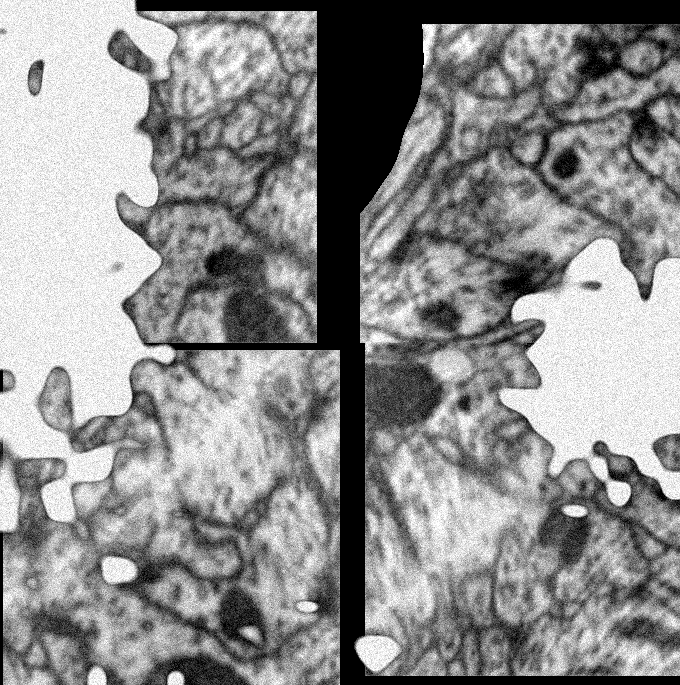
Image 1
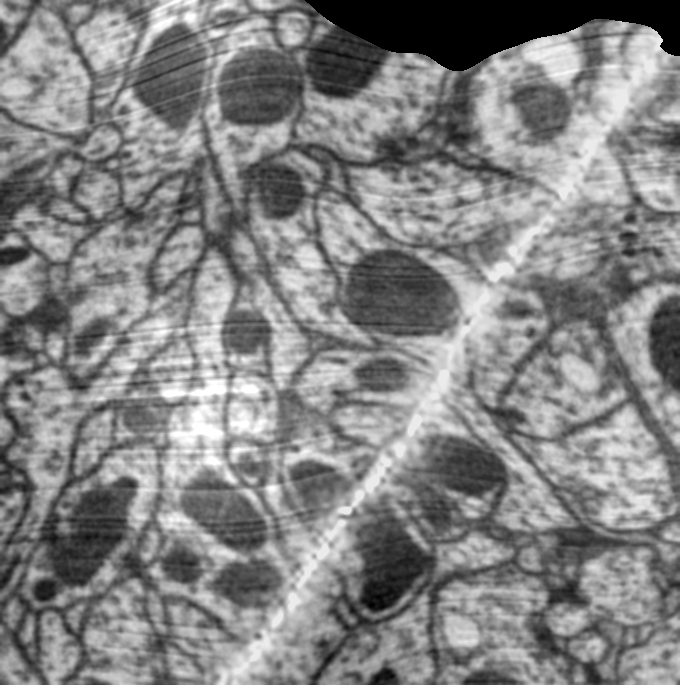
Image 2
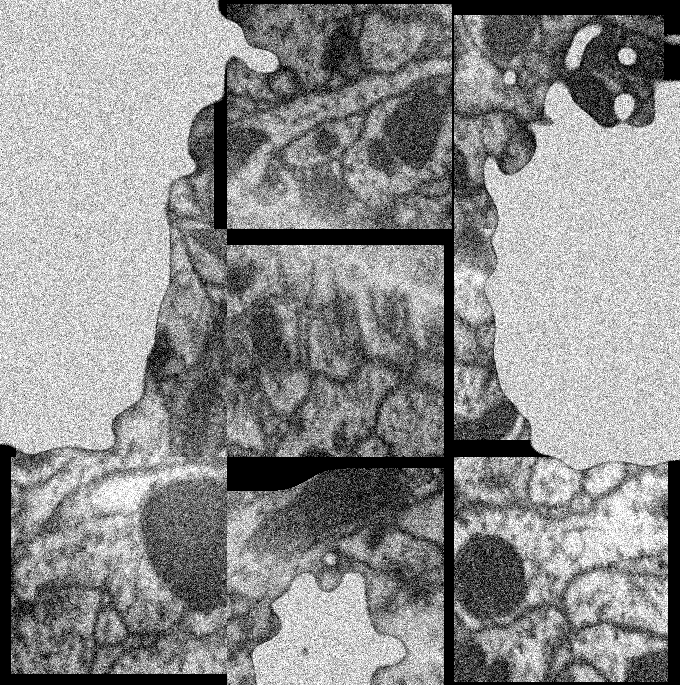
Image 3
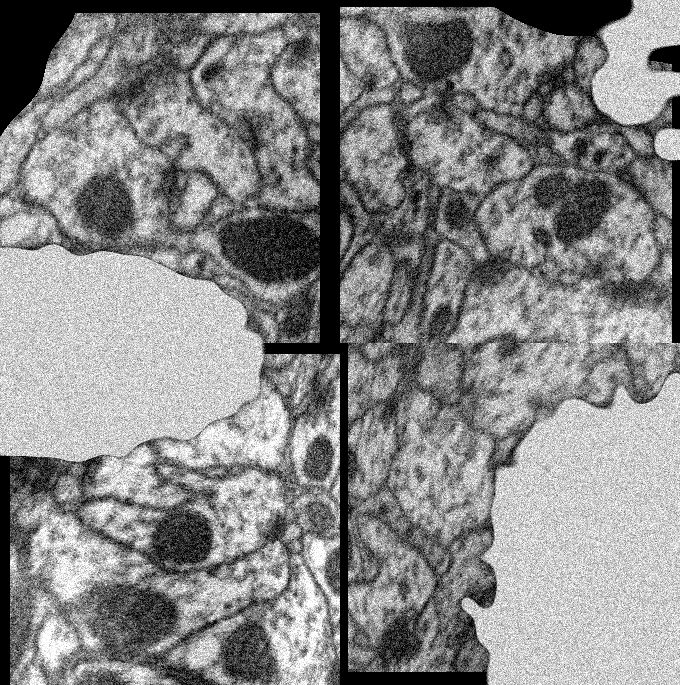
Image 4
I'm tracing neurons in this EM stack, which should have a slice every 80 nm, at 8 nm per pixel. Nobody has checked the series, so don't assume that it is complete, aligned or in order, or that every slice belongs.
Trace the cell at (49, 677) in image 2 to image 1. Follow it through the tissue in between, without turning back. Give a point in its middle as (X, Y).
(652, 506)

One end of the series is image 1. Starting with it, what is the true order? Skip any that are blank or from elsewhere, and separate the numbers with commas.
1, 4, 3, 2

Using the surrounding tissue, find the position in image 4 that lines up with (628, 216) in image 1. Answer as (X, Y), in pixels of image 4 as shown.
(250, 133)

